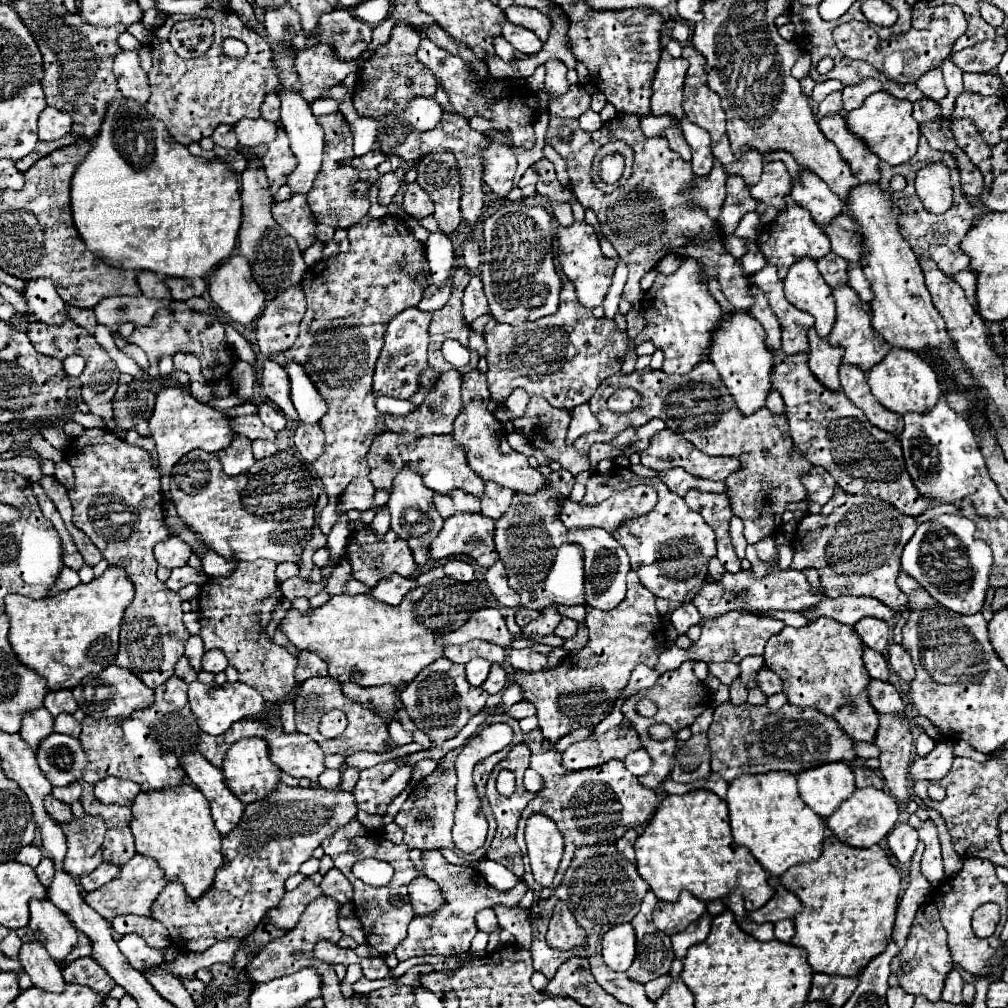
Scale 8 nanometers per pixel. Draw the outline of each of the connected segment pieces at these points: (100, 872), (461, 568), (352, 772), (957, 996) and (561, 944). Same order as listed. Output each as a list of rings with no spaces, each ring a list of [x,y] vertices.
[[[103,862],[93,874],[89,874],[87,878],[81,878],[79,884],[85,892],[91,892],[91,890],[97,890],[101,886],[105,886],[107,882],[111,882],[117,874],[119,874],[121,866],[115,866],[115,864],[109,864],[109,862]]]
[[[449,558],[445,564],[443,564],[443,570],[447,576],[455,578],[457,582],[471,582],[473,580],[473,566],[463,562],[463,560],[457,560],[457,558]]]
[[[347,766],[347,768],[343,770],[343,782],[341,782],[341,788],[343,788],[343,790],[351,790],[351,786],[355,786],[355,782],[357,782],[357,776],[359,776],[359,770]]]
[[[951,970],[945,978],[945,986],[943,986],[943,1000],[945,1002],[953,1002],[959,1004],[961,1002],[961,988],[963,988],[963,980],[959,976],[957,970]]]
[[[565,902],[557,910],[553,910],[553,918],[551,918],[549,930],[547,930],[547,942],[559,950],[569,950],[573,946],[585,944],[585,932],[577,926],[577,922]]]

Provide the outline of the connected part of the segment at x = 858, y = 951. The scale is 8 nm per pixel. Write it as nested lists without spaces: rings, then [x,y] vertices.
[[[829,836],[823,842],[823,852],[817,860],[809,864],[791,866],[779,880],[787,890],[799,896],[799,900],[805,906],[805,910],[793,918],[795,938],[791,940],[791,944],[807,950],[807,962],[813,968],[813,972],[857,976],[873,956],[885,950],[885,940],[895,924],[901,876],[881,846],[853,848],[839,842],[835,836]]]

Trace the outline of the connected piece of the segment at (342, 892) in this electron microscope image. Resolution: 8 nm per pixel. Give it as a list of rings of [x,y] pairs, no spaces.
[[[331,868],[325,876],[323,876],[323,882],[319,884],[319,888],[327,894],[331,894],[331,898],[335,898],[337,902],[345,904],[345,902],[351,902],[353,898],[353,886],[351,882],[337,870],[337,868]]]

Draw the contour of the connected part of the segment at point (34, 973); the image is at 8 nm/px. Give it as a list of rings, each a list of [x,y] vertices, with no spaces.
[[[35,938],[21,946],[19,950],[19,962],[23,964],[25,972],[29,974],[31,982],[43,990],[59,992],[65,986],[65,980],[61,976],[61,968],[55,960],[47,958],[47,952],[43,944],[39,944]]]

